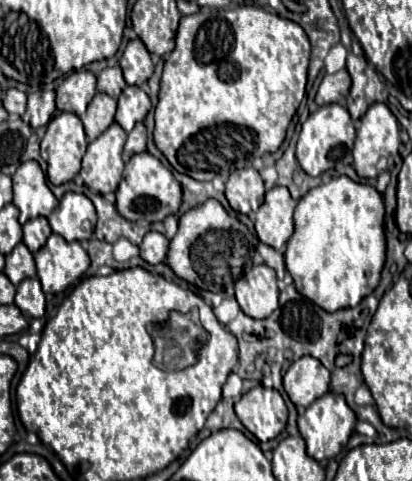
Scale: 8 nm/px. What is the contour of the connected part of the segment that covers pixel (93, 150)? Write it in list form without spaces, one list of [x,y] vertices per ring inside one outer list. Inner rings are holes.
[[[113,123],[105,133],[87,145],[87,153],[81,165],[81,177],[85,185],[95,193],[111,193],[117,189],[123,173],[123,145],[127,133]]]

